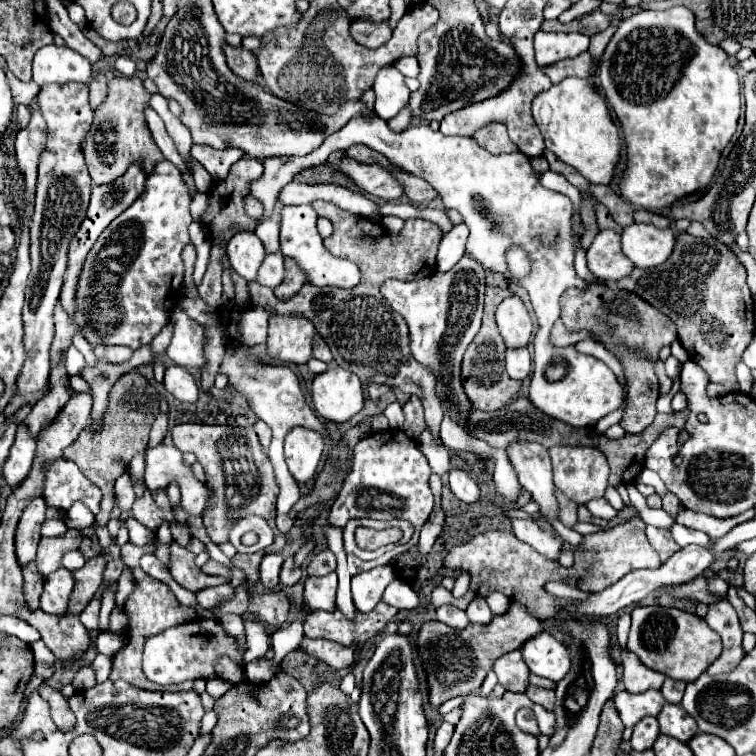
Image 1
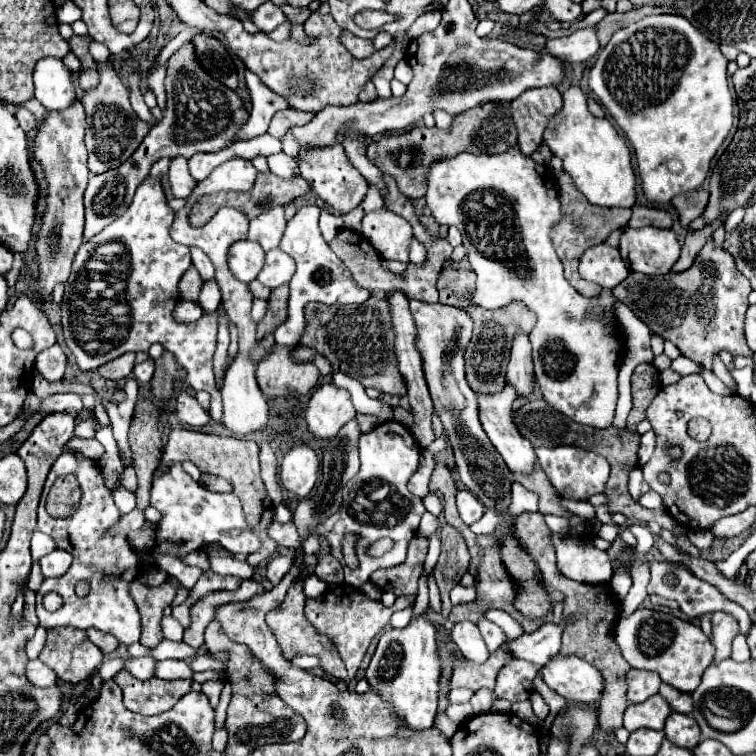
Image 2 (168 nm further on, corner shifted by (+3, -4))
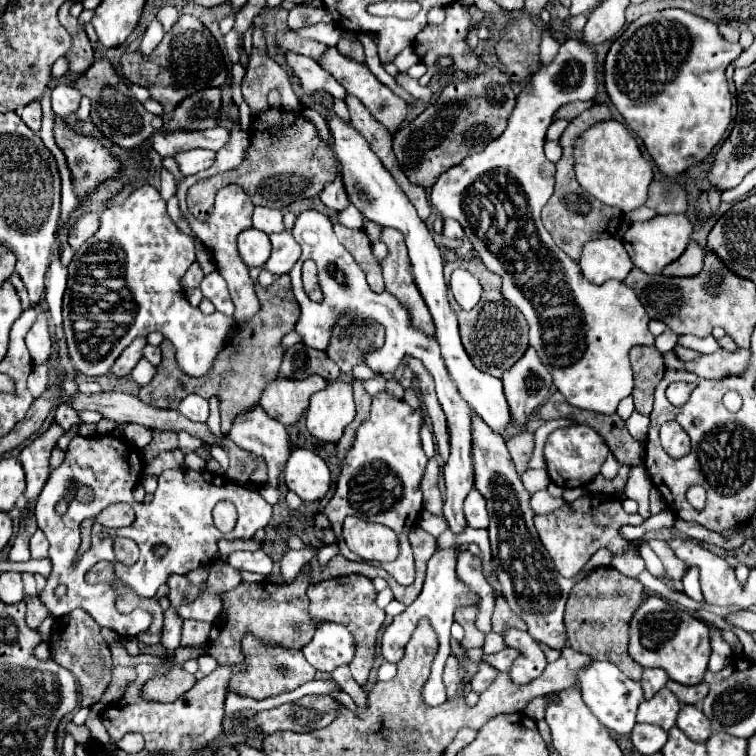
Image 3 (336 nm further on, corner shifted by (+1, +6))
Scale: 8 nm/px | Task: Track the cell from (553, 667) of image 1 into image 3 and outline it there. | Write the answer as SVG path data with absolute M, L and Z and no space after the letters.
M594 661L590 667L586 667L584 671L580 671L578 681L576 681L582 689L582 697L584 703L588 705L588 709L594 713L594 717L610 731L618 733L618 735L630 735L634 725L636 725L636 711L638 705L642 703L642 685L638 681L628 679L616 665L608 663L608 661Z

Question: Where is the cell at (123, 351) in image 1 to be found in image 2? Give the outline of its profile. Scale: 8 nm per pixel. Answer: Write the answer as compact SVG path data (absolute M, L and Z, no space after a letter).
M124 353L122 357L98 367L98 373L104 379L120 381L120 379L124 379L124 377L128 377L132 373L132 367L134 367L134 353Z

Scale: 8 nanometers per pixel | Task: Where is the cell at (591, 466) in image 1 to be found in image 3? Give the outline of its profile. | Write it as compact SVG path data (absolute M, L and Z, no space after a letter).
M570 425L552 431L544 445L544 459L546 459L550 481L564 489L576 489L588 485L600 473L600 467L606 461L608 451L610 449L604 443L604 439L588 425Z

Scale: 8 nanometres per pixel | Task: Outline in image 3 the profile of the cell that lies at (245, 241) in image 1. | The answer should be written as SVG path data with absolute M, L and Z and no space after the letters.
M246 229L238 235L238 251L248 267L264 267L270 257L272 243L264 231Z

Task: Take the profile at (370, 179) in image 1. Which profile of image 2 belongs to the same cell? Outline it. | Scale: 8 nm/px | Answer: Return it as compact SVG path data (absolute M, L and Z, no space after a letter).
M340 143L324 149L300 149L302 163L300 163L300 175L310 183L310 187L318 193L318 197L334 207L340 213L348 213L354 207L364 201L368 193L366 179L358 173L358 169L350 163L350 159L344 153L344 147Z

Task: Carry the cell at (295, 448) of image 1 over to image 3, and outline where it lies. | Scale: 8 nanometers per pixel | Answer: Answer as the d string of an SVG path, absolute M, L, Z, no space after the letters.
M310 449L292 451L288 465L286 465L284 481L286 481L288 489L294 491L306 503L324 499L332 485L330 469L328 469L326 461Z

